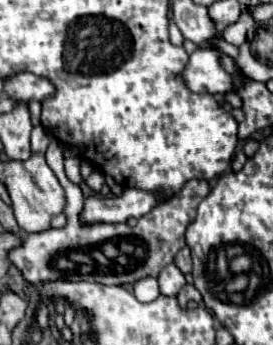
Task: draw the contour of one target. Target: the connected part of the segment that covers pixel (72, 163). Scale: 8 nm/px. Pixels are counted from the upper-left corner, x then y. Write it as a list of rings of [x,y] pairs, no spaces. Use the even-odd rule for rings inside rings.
[[[69,157],[69,159],[65,159],[65,171],[67,171],[67,177],[69,177],[73,183],[77,183],[77,185],[83,183],[83,177],[81,177],[81,173],[79,173],[79,157]]]

